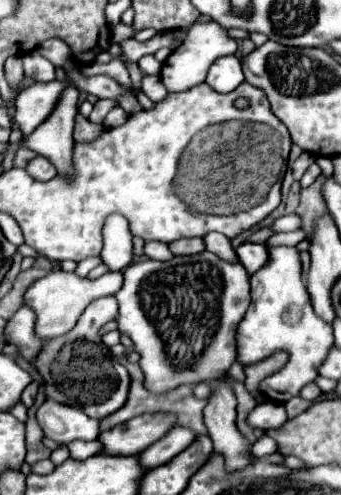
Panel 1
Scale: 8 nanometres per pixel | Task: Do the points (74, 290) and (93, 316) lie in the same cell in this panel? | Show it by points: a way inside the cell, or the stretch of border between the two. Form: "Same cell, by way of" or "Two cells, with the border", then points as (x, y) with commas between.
Two cells, with the border (44, 341), (58, 338), (70, 332), (79, 321), (81, 314), (97, 298), (114, 296)

